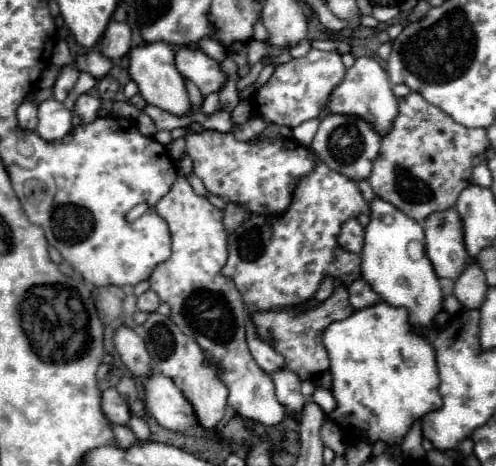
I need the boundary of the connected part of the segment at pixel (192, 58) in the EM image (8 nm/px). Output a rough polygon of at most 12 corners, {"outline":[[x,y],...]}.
{"outline":[[178,47],[180,75],[202,97],[226,83],[220,65],[194,47]]}

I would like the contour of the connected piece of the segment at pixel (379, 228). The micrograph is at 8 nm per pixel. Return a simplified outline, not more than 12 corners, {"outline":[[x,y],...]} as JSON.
{"outline":[[370,201],[362,279],[424,335],[442,289],[424,229]]}

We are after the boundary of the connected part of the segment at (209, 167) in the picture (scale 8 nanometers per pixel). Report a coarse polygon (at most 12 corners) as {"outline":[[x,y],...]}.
{"outline":[[186,133],[206,189],[284,213],[314,167],[296,139]]}

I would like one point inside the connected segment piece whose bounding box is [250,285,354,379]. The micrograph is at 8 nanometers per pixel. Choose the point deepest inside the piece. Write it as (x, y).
(297, 335)

